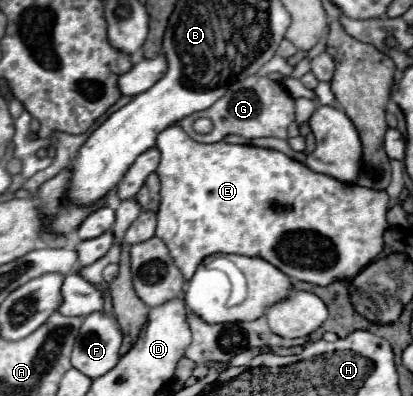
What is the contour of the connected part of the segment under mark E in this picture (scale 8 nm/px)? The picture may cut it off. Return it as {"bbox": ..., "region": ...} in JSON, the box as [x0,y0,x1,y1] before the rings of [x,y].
{"bbox":[156,126,388,286],"region":[[[180,126],[162,130],[156,138],[156,148],[160,152],[156,174],[162,182],[156,236],[168,246],[170,256],[186,282],[210,254],[244,254],[268,260],[294,280],[328,286],[334,280],[352,280],[384,248],[384,232],[388,228],[386,190],[372,190],[334,180],[278,150],[228,142],[200,144]]]}

